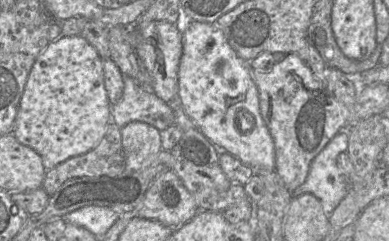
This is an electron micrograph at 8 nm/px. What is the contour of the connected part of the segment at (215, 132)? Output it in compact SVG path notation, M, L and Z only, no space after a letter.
M192 21L182 33L182 56L178 69L178 96L185 113L220 151L237 157L255 171L275 171L275 150L259 106L258 88L250 64L240 58L216 23Z

